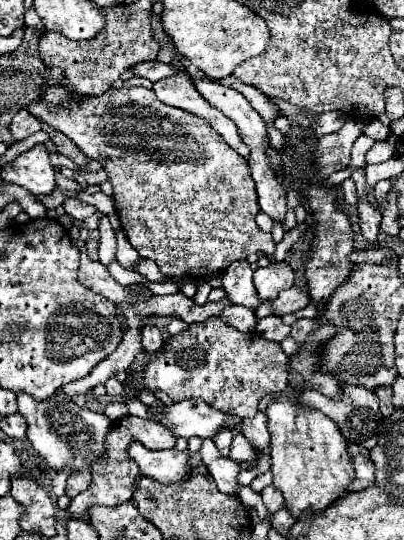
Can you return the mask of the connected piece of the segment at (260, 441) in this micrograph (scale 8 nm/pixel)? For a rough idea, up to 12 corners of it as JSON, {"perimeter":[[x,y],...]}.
{"perimeter":[[263,413],[243,419],[237,429],[257,447],[269,447],[267,419]]}

